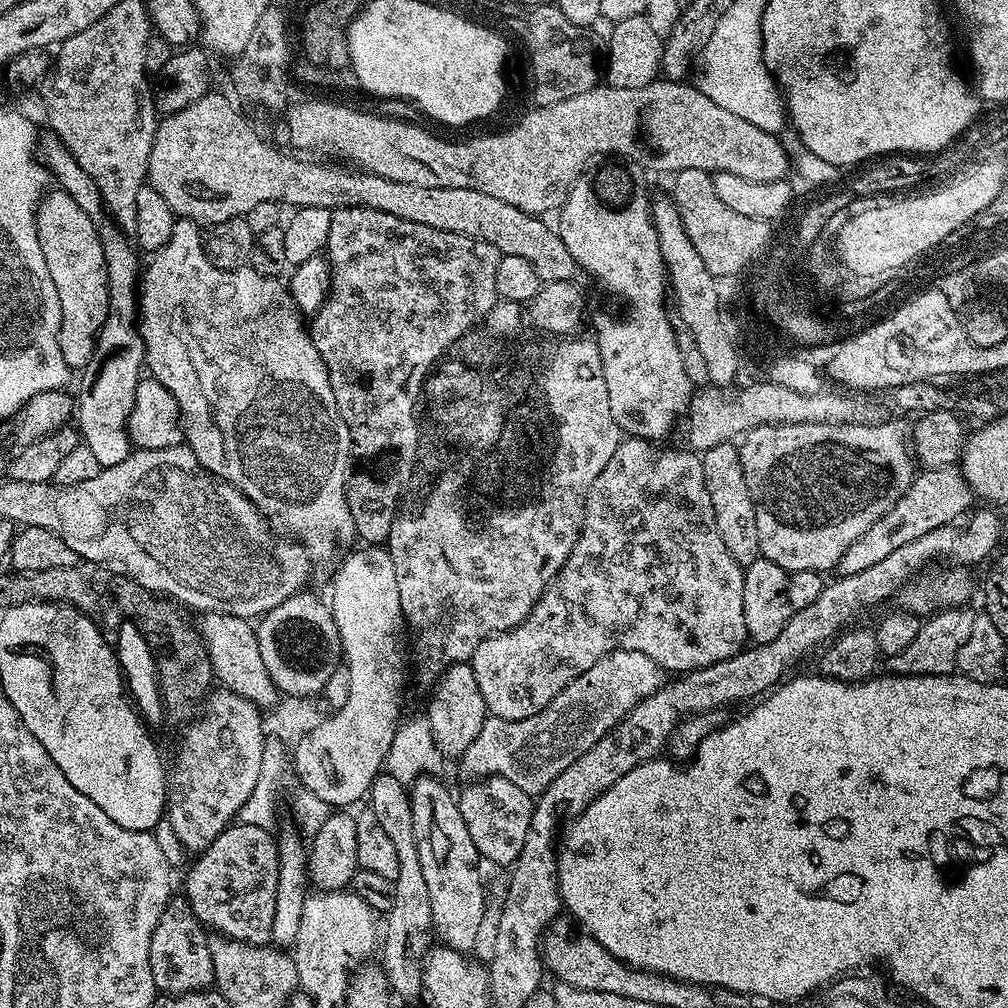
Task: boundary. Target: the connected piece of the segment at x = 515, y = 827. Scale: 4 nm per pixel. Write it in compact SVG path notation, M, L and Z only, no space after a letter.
M486 776L473 779L472 784L458 792L458 803L462 822L466 822L466 830L470 830L478 854L490 858L505 866L515 864L518 854L522 854L522 845L526 843L528 817L532 815L534 803L533 793L514 786L501 776Z

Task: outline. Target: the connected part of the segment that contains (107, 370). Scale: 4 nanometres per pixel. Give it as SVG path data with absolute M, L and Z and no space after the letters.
M44 130L39 133L38 160L50 173L51 179L53 176L60 183L57 184L59 191L70 194L70 198L74 198L74 202L78 202L78 206L82 206L82 210L86 210L86 214L94 221L102 242L102 254L106 258L106 322L96 340L92 361L81 375L84 377L80 380L80 400L78 396L74 404L74 420L82 443L94 453L94 458L98 458L101 468L109 468L122 462L134 448L132 438L128 435L128 419L134 406L134 390L138 390L138 382L145 367L144 338L138 327L138 289L142 284L142 262L140 264L136 258L138 252L129 237L106 215L98 186L94 186L94 178L90 178L90 174L78 166L74 154L70 154L56 132Z

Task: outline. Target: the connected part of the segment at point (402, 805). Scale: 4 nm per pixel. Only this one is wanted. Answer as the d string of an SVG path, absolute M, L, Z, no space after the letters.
M381 771L368 788L366 804L378 818L378 826L394 842L398 854L398 878L394 884L393 908L386 913L388 925L382 928L382 967L388 975L393 993L404 1000L412 1000L424 992L424 958L434 940L430 893L426 891L426 878L418 863L418 846L414 842L414 818L410 814L409 789L387 771Z

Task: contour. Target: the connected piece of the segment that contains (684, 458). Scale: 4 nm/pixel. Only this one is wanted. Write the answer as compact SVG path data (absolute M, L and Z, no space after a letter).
M639 438L621 439L618 450L610 462L606 462L604 469L594 478L590 486L590 494L586 498L584 511L584 525L578 534L578 542L574 542L574 550L570 550L570 558L562 566L560 573L548 583L548 589L542 598L532 607L532 612L516 628L509 632L498 632L494 636L487 636L474 650L470 661L474 670L474 678L478 678L478 690L484 699L484 707L489 713L498 718L507 720L521 720L538 714L546 706L550 706L552 699L561 692L574 678L578 678L594 662L601 660L608 652L620 650L634 650L638 654L646 654L646 658L653 660L656 665L663 668L668 674L687 674L697 668L705 668L723 660L729 660L745 647L748 640L746 630L746 617L742 614L742 582L744 581L744 568L731 557L730 551L722 542L715 525L714 506L711 505L710 496L706 490L706 480L703 477L703 462L695 451L660 452L649 441Z

